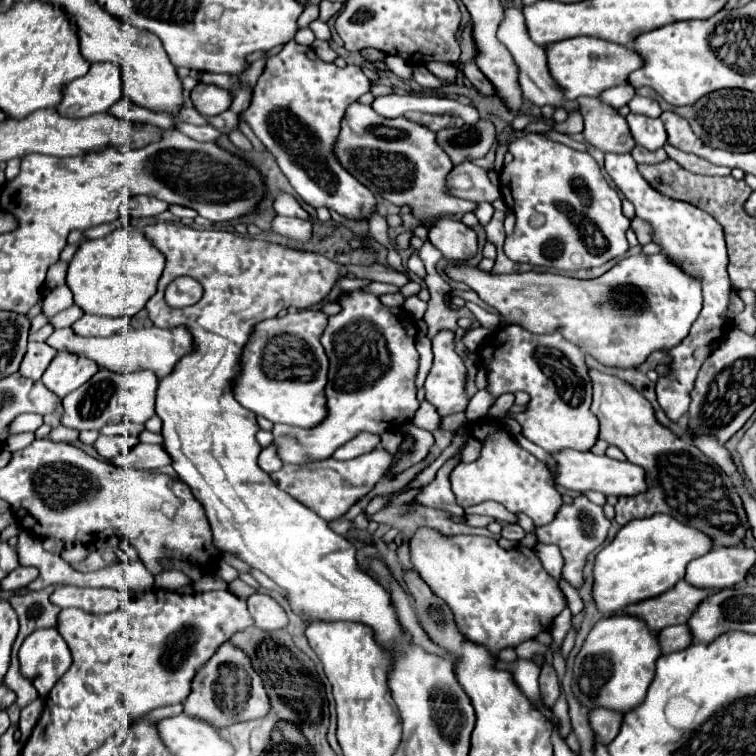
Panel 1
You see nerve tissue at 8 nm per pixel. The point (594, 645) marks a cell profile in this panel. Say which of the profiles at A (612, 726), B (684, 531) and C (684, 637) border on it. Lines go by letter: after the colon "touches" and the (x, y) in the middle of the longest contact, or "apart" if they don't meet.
A: touches (608, 709)
B: touches (611, 613)
C: touches (658, 643)

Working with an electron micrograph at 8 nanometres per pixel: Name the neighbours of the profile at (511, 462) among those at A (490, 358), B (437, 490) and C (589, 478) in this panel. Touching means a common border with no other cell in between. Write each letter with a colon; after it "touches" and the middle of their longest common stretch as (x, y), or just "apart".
A: touches (478, 420)
B: touches (451, 487)
C: touches (552, 479)

